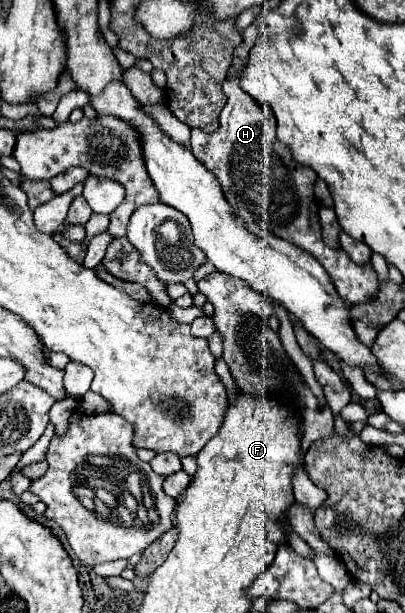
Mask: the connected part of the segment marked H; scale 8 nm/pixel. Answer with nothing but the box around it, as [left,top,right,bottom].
[190,76,378,306]

